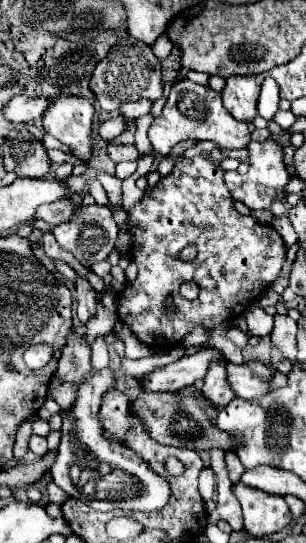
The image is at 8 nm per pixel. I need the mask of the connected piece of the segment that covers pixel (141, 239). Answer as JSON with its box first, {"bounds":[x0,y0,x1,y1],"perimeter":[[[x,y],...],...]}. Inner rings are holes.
{"bounds":[118,155,286,349],"perimeter":[[[198,155],[198,157],[192,157],[192,159],[188,159],[188,157],[176,157],[176,163],[174,163],[172,173],[168,173],[166,177],[160,177],[160,181],[158,181],[154,187],[146,189],[144,195],[142,195],[142,199],[140,199],[138,203],[134,203],[134,205],[128,209],[128,229],[130,229],[130,233],[132,233],[132,261],[138,265],[138,277],[136,277],[134,283],[128,283],[122,293],[118,293],[118,317],[132,329],[132,333],[134,333],[142,343],[150,345],[152,349],[164,349],[164,347],[178,345],[178,343],[182,341],[182,337],[188,335],[188,333],[190,333],[194,327],[198,327],[198,325],[202,325],[202,327],[206,327],[206,329],[214,329],[214,327],[218,327],[220,323],[224,323],[226,319],[234,319],[234,317],[240,315],[244,309],[248,309],[248,305],[250,305],[250,301],[254,299],[254,295],[262,295],[264,291],[268,291],[268,289],[272,287],[272,283],[276,283],[276,279],[278,279],[280,273],[282,273],[282,267],[284,267],[284,263],[286,263],[286,245],[284,245],[282,237],[276,233],[276,230],[271,224],[264,225],[264,223],[260,223],[256,219],[248,217],[248,215],[240,215],[240,213],[234,209],[232,197],[230,197],[230,193],[228,193],[228,189],[226,189],[226,185],[224,185],[224,177],[222,177],[222,175],[224,175],[222,167],[216,167],[210,159],[204,159],[204,157],[200,157],[200,155]],[[186,245],[194,245],[194,247],[198,249],[198,255],[196,255],[196,259],[194,259],[192,263],[184,263],[184,261],[178,259],[180,249],[184,249]],[[184,281],[194,281],[194,283],[200,287],[198,299],[186,301],[186,299],[182,299],[182,297],[178,295],[178,287],[180,287]],[[166,297],[172,297],[172,299],[174,299],[174,305],[178,307],[178,309],[176,309],[178,313],[172,315],[172,317],[168,317],[168,315],[162,313],[162,303],[164,303]]]}

